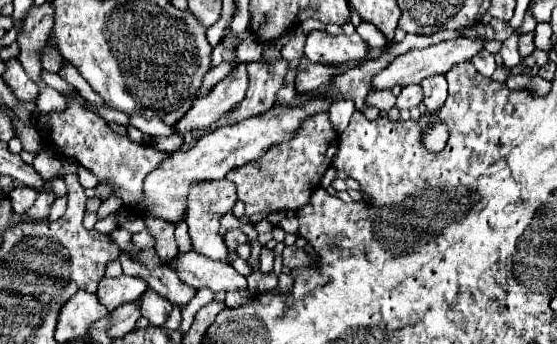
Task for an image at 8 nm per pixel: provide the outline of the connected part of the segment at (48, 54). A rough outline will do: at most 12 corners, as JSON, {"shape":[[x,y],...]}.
{"shape":[[49,44],[41,52],[43,70],[59,72],[61,54]]}

